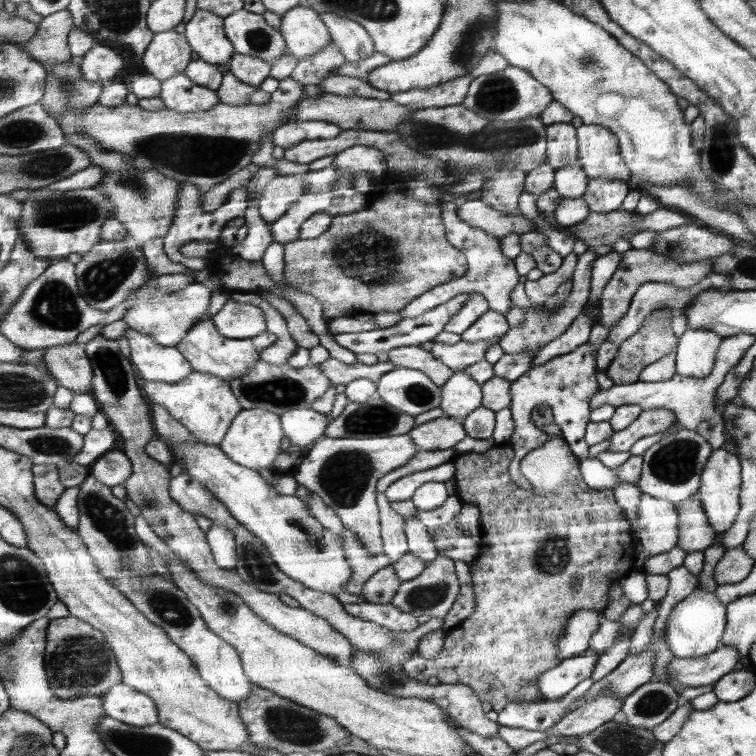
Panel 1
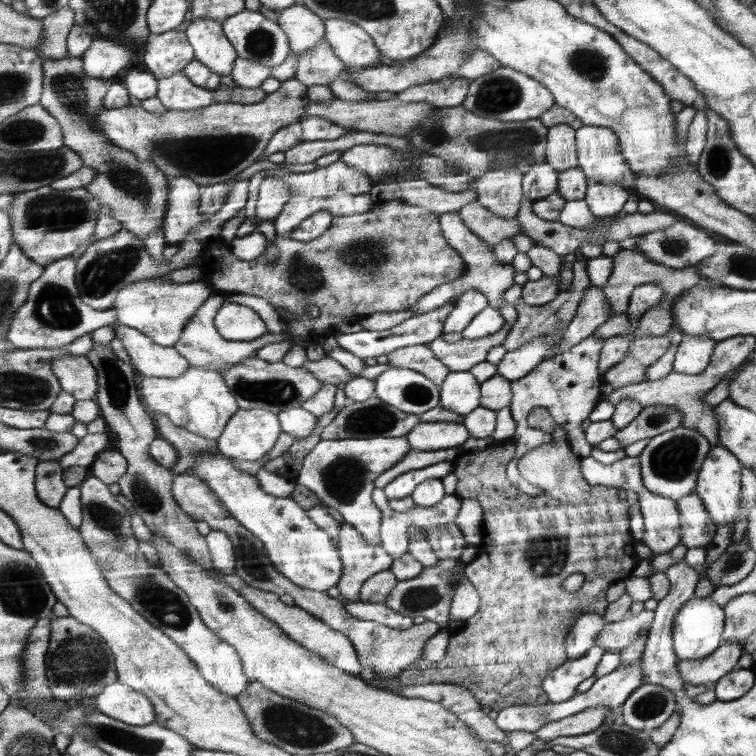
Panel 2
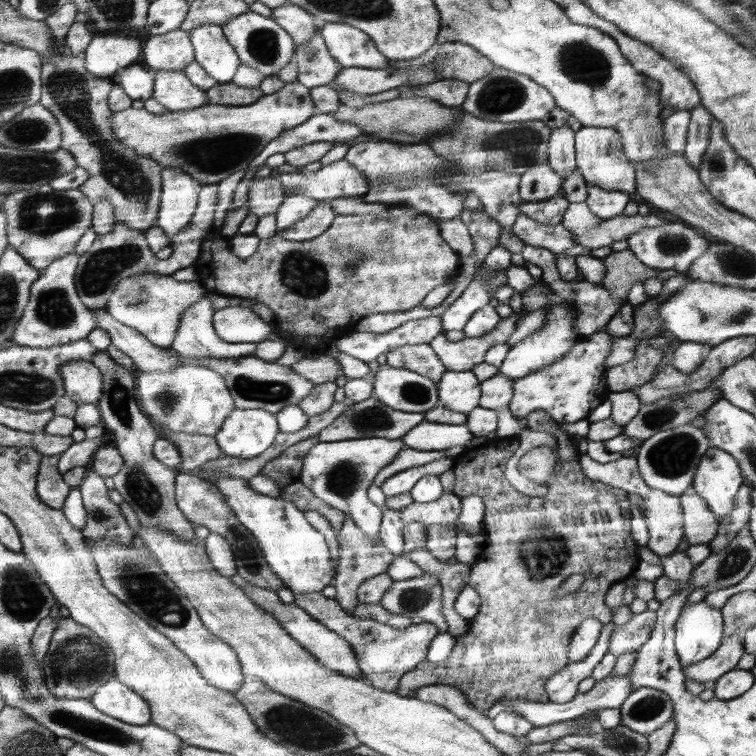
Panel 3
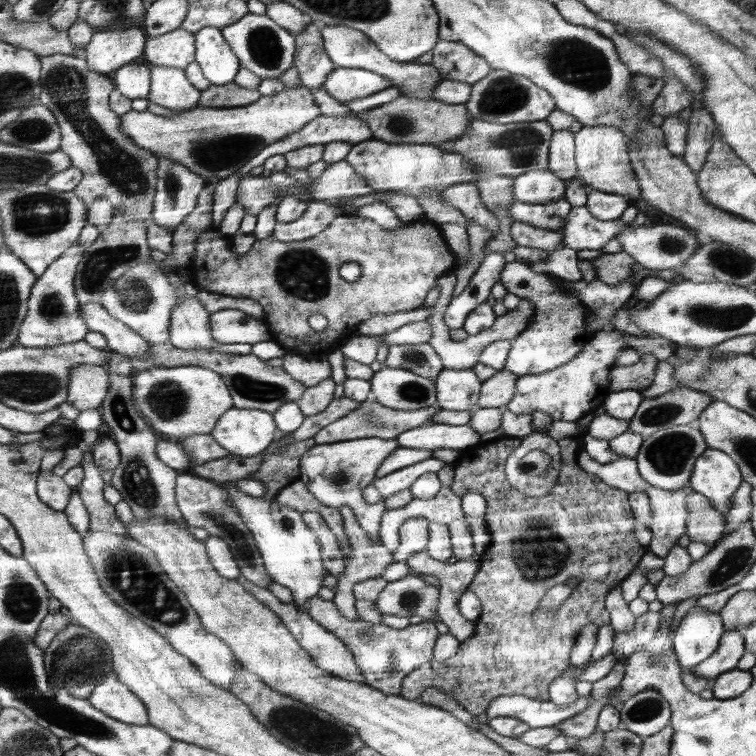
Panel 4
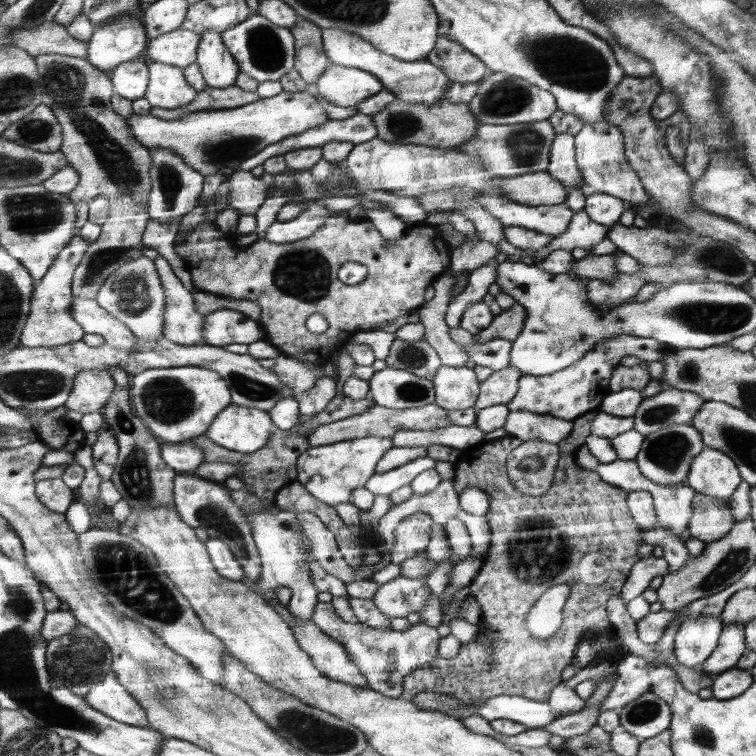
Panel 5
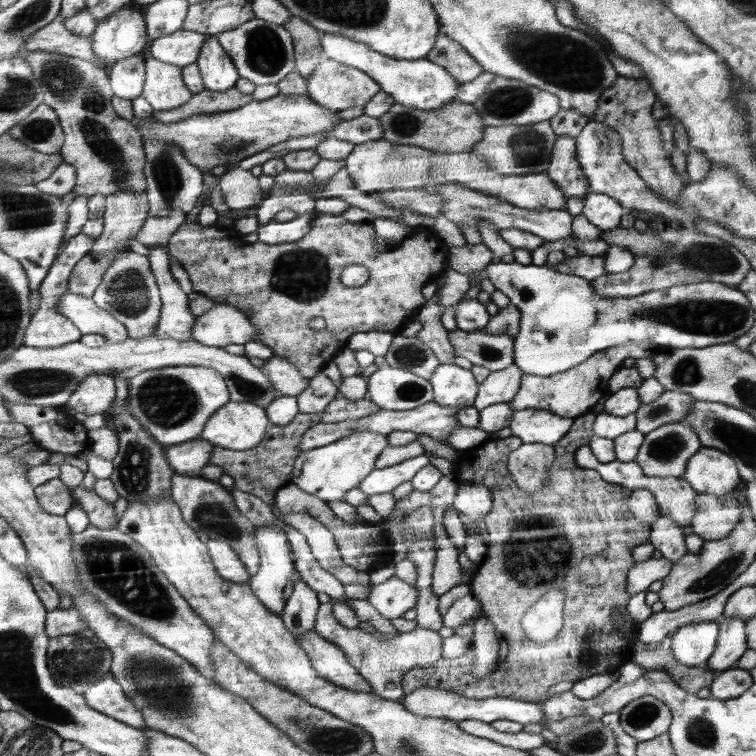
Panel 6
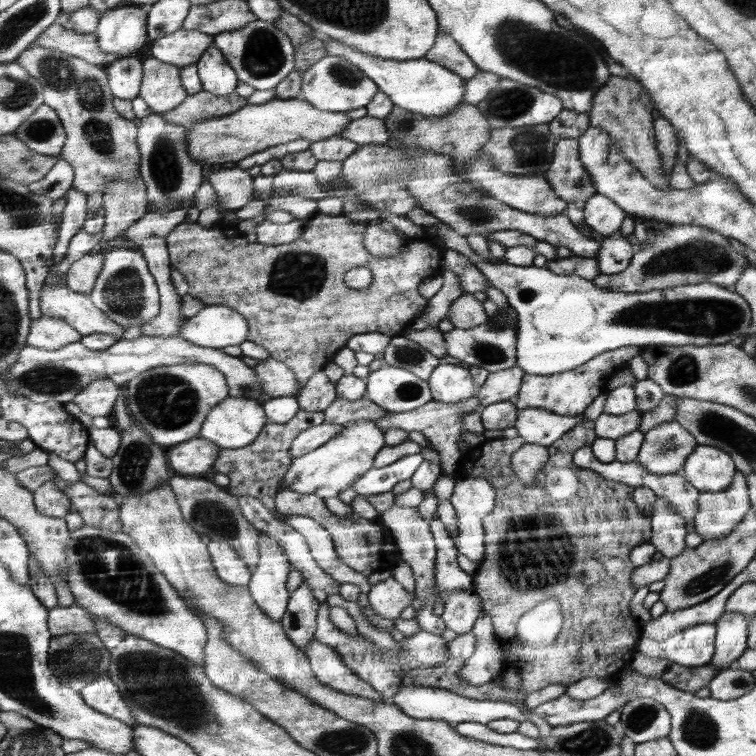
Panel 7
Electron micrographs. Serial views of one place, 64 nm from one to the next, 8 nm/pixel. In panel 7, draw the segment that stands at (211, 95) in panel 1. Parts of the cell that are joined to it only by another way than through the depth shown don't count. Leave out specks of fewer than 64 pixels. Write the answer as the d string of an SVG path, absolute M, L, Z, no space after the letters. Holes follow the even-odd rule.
M156 57L145 60L145 76L141 94L156 113L165 113L181 107L190 98L182 80L183 67Z

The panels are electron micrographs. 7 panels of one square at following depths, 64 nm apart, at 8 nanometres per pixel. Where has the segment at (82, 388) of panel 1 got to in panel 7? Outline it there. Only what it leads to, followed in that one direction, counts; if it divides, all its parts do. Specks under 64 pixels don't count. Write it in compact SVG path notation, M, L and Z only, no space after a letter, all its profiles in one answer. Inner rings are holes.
M98 379L76 396L75 402L84 412L95 416L112 416L120 398L120 384L112 379Z

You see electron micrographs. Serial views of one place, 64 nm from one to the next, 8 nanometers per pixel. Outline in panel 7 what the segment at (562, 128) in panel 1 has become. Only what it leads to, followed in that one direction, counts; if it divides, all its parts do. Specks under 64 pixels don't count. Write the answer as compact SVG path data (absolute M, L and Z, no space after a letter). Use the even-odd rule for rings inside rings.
M576 138L558 140L553 151L553 162L545 174L551 188L559 197L584 208L585 203L597 194L590 172L582 165L580 141Z

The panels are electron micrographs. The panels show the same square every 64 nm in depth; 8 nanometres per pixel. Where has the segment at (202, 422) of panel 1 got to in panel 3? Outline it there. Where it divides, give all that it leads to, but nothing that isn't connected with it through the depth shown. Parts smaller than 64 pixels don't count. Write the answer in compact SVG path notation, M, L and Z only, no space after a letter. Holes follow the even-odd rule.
M194 362L172 372L143 372L138 378L139 402L161 431L168 427L174 431L216 436L224 420L237 409L233 393L221 373Z

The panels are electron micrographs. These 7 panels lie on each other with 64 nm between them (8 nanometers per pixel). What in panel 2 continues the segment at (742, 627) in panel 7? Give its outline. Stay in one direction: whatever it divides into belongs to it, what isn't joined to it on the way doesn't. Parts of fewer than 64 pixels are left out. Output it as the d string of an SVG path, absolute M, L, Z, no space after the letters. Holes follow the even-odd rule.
M724 641L704 659L678 661L677 672L684 684L713 685L739 667L742 654L744 649L740 644Z

